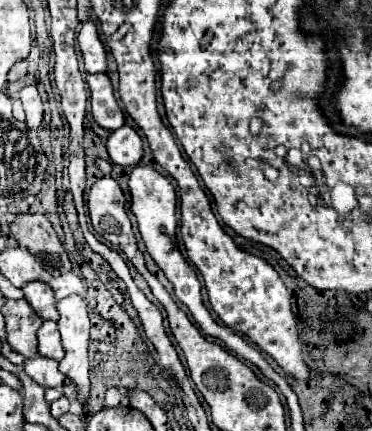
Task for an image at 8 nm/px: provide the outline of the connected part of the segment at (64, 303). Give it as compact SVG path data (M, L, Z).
M69 296L57 302L59 318L59 332L65 348L65 358L59 362L59 370L75 384L77 388L77 402L81 406L89 400L89 360L87 360L87 346L89 346L89 316L87 304L79 296Z

